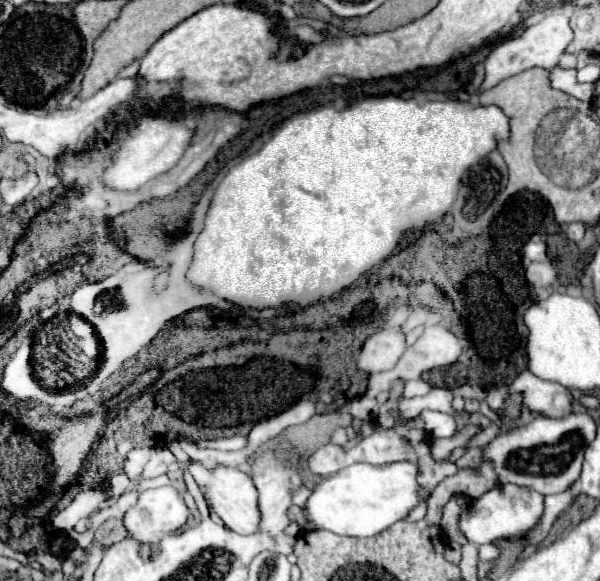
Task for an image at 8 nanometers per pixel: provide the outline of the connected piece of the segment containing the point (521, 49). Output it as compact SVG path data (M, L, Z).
M552 11L540 23L528 27L520 37L506 39L506 41L498 43L492 49L492 53L484 61L486 79L482 83L482 91L494 87L502 79L508 79L508 77L512 77L516 73L532 69L532 67L544 67L544 69L556 67L558 61L560 61L560 55L566 51L570 41L572 41L572 29L568 25L568 17L564 13L560 13L560 11Z

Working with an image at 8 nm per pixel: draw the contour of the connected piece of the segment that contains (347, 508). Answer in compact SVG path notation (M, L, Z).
M354 463L340 469L334 475L322 477L312 487L312 493L302 507L304 531L326 529L348 537L372 537L404 519L408 511L418 503L418 483L414 463L390 463L374 467L368 463Z

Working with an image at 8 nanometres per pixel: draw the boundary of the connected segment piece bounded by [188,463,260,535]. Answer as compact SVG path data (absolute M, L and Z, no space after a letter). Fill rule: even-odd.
M192 463L188 469L190 469L192 477L196 479L198 487L204 491L212 511L216 511L220 515L220 519L232 531L236 531L240 535L250 535L258 529L258 521L260 521L260 513L258 513L258 505L256 505L258 493L256 493L252 479L244 471L234 469L234 467L216 467L214 471L208 471L200 463Z

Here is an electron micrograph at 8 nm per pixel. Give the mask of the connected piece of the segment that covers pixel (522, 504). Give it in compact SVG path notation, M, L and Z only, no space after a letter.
M510 483L496 485L494 489L486 491L482 497L474 499L470 507L460 513L458 529L470 543L476 543L476 545L494 543L500 539L518 539L518 537L524 537L526 531L534 527L534 523L542 517L542 511L544 511L542 493L520 485L510 485Z

